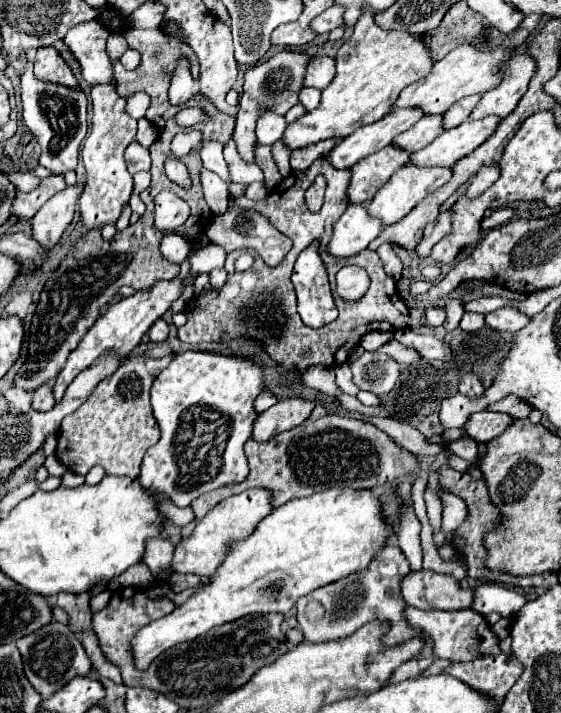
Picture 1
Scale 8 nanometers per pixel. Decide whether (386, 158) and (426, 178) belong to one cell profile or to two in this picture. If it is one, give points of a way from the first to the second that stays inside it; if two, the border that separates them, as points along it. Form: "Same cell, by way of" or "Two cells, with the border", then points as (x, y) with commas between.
Two cells, with the border (368, 202), (371, 202), (371, 199), (378, 193), (378, 190), (383, 185), (386, 185), (387, 181), (409, 162)

